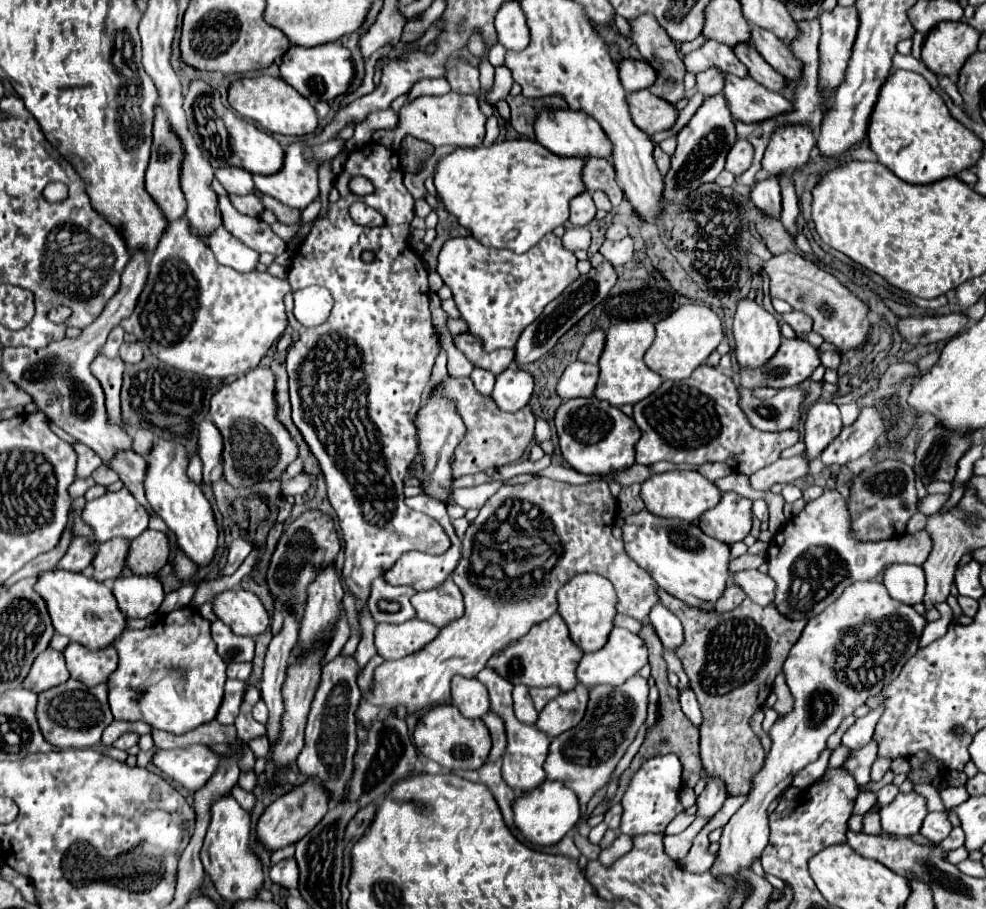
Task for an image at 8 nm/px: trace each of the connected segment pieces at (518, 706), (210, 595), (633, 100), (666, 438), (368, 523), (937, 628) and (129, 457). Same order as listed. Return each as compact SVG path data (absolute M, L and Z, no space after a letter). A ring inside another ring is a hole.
M516 685L512 697L514 697L514 713L516 713L516 717L518 717L522 723L530 723L530 725L536 723L538 713L536 713L536 709L534 709L534 705L532 705L532 697L530 697L530 693L528 693L528 687Z
M259 547L254 548L241 564L238 570L231 576L224 576L214 581L201 581L197 584L197 589L192 599L192 606L198 607L201 604L211 601L218 593L227 589L240 589L242 578L250 573L256 562Z
M648 89L628 93L626 103L634 125L648 135L670 129L678 117L674 105L670 105L668 101L660 101L660 97L652 95Z
M708 363L696 367L684 381L664 381L656 393L634 405L632 417L642 433L634 447L636 463L640 465L658 461L690 465L722 461L734 471L752 475L772 465L782 449L794 445L794 429L776 433L754 429L738 407L738 389L734 381Z
M370 143L362 149L356 149L356 151L350 151L348 155L348 161L346 161L346 167L344 171L336 177L336 187L338 187L338 193L340 193L340 201L338 203L332 203L330 205L330 211L324 219L316 221L310 235L304 239L304 243L298 247L298 251L294 253L294 259L292 259L292 265L288 269L288 281L290 281L290 287L292 287L292 293L298 291L298 289L304 289L308 285L320 285L320 287L326 287L330 291L330 295L334 297L334 307L332 307L332 313L328 317L326 323L318 325L318 327L304 327L296 321L296 317L292 315L292 293L286 295L286 315L288 315L288 321L290 321L290 327L294 329L294 343L290 345L288 349L288 359L286 359L286 371L288 371L288 377L290 377L290 403L292 403L292 421L294 425L298 427L298 431L302 433L304 441L308 443L312 455L318 459L318 465L324 473L324 479L326 479L326 485L328 485L328 499L338 515L338 525L342 529L342 539L344 539L344 567L342 567L342 581L346 585L346 589L356 597L356 611L360 615L360 611L366 607L366 599L368 599L368 593L370 593L370 587L372 587L372 581L376 577L382 577L384 571L388 571L396 559L404 553L404 551L424 551L424 553L430 553L430 555L440 555L444 553L448 547L450 547L450 539L448 535L444 533L444 529L440 527L438 521L434 521L432 517L424 515L424 513L418 513L418 511L412 511L410 507L406 507L404 503L404 477L408 475L408 467L410 463L414 461L414 457L418 455L418 443L416 443L416 429L412 425L412 419L414 419L414 413L420 409L420 395L424 391L424 385L428 385L428 373L432 371L432 365L436 361L436 353L438 353L438 337L436 337L436 329L430 321L430 309L428 309L428 271L420 259L420 255L414 253L414 249L410 247L410 241L408 241L408 229L410 229L410 223L414 219L414 199L412 195L406 191L404 183L404 173L400 169L400 159L394 151L386 149L384 145L380 143ZM354 175L362 175L366 179L372 181L374 185L374 193L372 195L366 195L366 197L358 197L354 193L350 193L348 189L348 181L350 177ZM354 201L362 201L370 207L374 207L376 211L382 213L384 217L384 225L380 227L362 227L362 225L356 225L350 215L348 215L348 207L354 203ZM364 251L372 251L374 253L374 261L372 263L364 263L362 261L362 253Z
M940 603L940 605L936 605L936 609L942 613L942 617L940 617L936 623L928 623L928 625L924 627L924 633L922 633L922 637L920 637L920 649L922 649L924 645L940 639L940 637L946 633L950 621L952 621L952 609L948 607L948 603Z
M124 451L124 453L118 453L116 457L118 459L110 467L118 471L120 479L130 489L130 493L138 499L138 503L146 507L150 515L154 515L154 509L152 505L148 505L148 499L144 493L144 469L148 469L148 461L134 451Z

